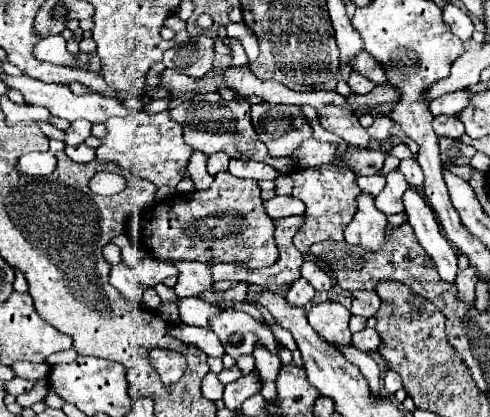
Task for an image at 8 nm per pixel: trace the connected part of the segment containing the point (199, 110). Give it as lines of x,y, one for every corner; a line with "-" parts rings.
209,92
209,94
197,94
195,98
183,100
177,104
173,110
169,110
171,118
183,124
183,138
185,142
203,154
213,154
213,152
225,152
229,158
237,160
259,160
265,164
271,164
275,170
281,170
283,174
289,174
293,170
291,158
269,158
265,146
257,138
257,132
251,124
251,104
249,102
227,102
221,98
219,92

